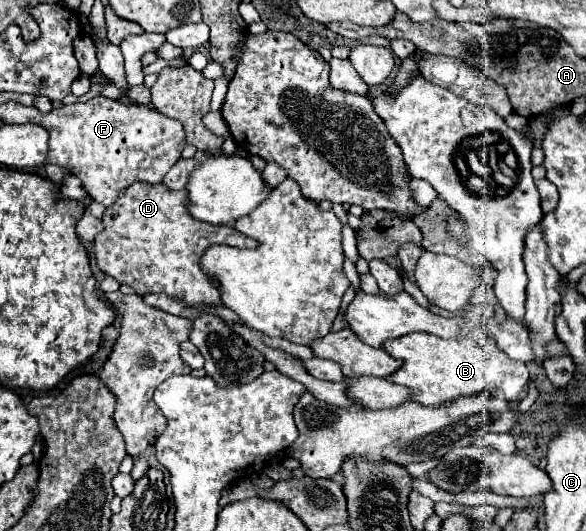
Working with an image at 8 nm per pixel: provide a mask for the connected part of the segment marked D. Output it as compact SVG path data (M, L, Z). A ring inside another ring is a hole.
M133 183L133 185L129 185L127 189L123 189L121 193L119 193L119 197L117 197L117 201L111 205L111 207L107 207L105 209L105 213L103 213L103 225L105 225L105 229L103 229L103 233L99 233L97 235L97 239L93 241L93 247L95 247L95 257L97 257L97 267L105 273L105 275L111 275L113 279L117 279L119 283L125 283L125 285L131 285L133 289L135 289L135 293L137 295L147 295L147 293L167 293L167 295L171 295L171 297L181 297L181 299L185 299L187 303L191 303L191 305L221 305L221 293L217 291L217 285L213 283L213 281L209 281L209 277L201 271L201 267L199 267L199 257L201 257L201 253L207 249L207 247L211 247L211 245L217 245L217 243L223 243L223 245L231 245L231 247L257 247L257 241L253 241L251 237L247 237L247 235L241 235L239 231L235 231L231 225L219 225L219 227L215 227L213 223L201 223L201 221L197 221L197 219L193 219L187 211L185 211L185 191L171 191L171 189L167 189L163 183L157 183L157 185L149 185L149 183Z

